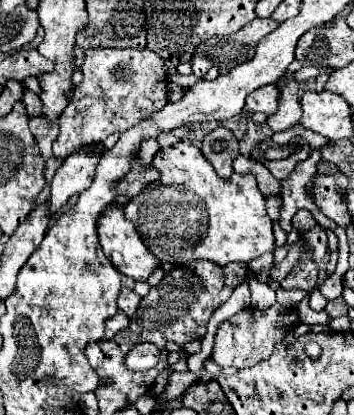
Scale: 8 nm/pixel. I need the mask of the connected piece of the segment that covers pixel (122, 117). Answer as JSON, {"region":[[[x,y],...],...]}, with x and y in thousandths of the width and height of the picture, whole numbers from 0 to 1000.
{"region":[[[240,118],[240,147],[229,157],[229,171],[240,181],[234,200],[206,214],[206,239],[184,258],[184,267],[167,282],[167,330],[150,345],[150,378],[189,383],[201,364],[212,364],[229,349],[251,345],[285,345],[319,320],[347,320],[364,311],[364,301],[387,301],[387,292],[421,282],[421,272],[438,272],[472,248],[472,181],[466,181],[466,147],[444,137],[444,128],[410,118]]]}

